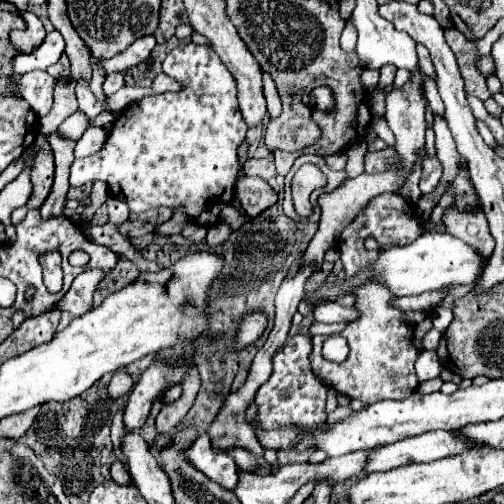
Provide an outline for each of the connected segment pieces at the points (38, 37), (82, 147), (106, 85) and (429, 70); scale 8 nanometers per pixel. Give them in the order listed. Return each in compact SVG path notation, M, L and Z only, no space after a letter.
M22 12L22 16L26 20L28 28L20 30L20 32L12 32L12 42L18 44L18 48L24 52L34 52L42 44L46 32L44 32L40 18L34 12Z
M88 126L86 132L82 134L82 138L76 144L76 158L84 158L84 156L92 156L96 154L106 142L106 132L100 128Z
M112 72L106 75L103 83L103 92L109 96L125 86L124 76L120 72Z
M418 44L416 50L418 50L418 66L420 66L420 70L422 70L428 78L436 78L434 64L432 64L432 60L430 60L430 52L428 52L422 44Z

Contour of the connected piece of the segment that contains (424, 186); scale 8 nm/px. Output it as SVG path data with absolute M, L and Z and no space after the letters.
M426 148L420 150L420 160L422 160L420 190L422 190L422 194L430 194L430 192L436 188L436 184L438 184L438 180L440 180L440 176L442 176L442 166L440 166L440 162L436 160L436 156L432 156L432 158L426 156Z

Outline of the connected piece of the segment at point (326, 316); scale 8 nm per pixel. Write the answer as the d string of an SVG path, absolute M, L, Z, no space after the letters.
M320 304L320 308L314 308L314 318L316 322L354 322L358 318L358 310L352 308L344 308L340 304Z

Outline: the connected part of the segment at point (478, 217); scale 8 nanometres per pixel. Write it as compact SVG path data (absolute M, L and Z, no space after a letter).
M450 206L444 210L442 224L450 236L460 238L468 246L472 246L482 260L490 260L494 252L492 236L488 232L488 222L484 212L478 210L458 210L456 206Z

